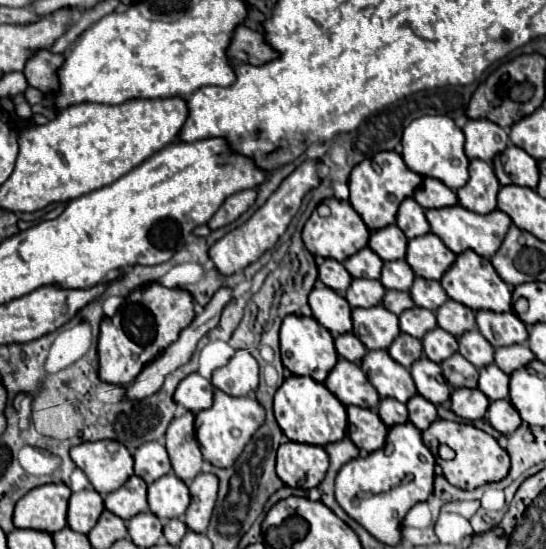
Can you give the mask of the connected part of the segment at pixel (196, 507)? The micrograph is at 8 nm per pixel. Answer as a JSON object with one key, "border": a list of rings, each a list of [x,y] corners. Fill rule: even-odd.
{"border":[[[199,473],[189,485],[191,505],[185,511],[185,525],[189,531],[205,533],[215,501],[217,501],[217,477],[213,473]]]}

